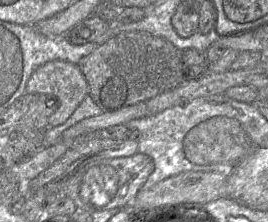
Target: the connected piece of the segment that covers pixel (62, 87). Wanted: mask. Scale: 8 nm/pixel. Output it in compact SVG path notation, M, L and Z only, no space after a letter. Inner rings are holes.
M54 60L38 67L30 76L26 93L51 94L57 98L58 109L50 116L51 127L59 126L66 122L83 99L89 94L88 83L77 63Z

